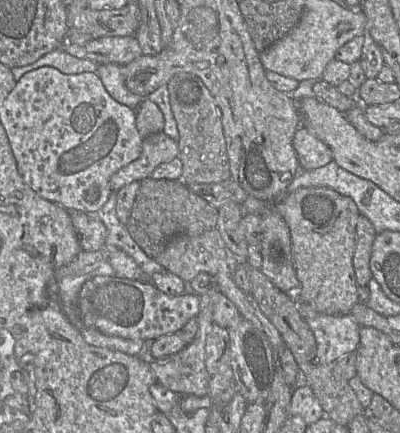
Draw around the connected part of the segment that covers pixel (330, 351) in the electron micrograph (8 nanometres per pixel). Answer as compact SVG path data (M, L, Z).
M317 314L305 321L317 344L315 363L333 363L345 354L356 351L361 325L350 314Z

